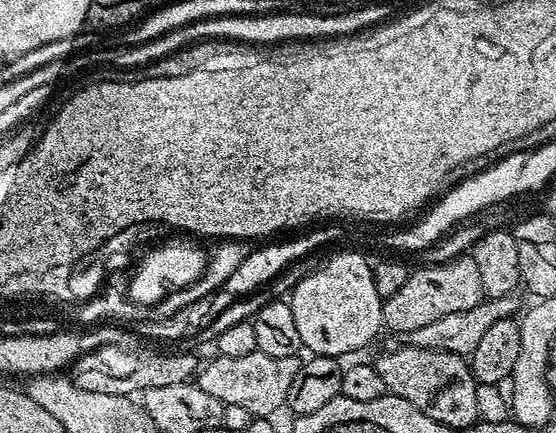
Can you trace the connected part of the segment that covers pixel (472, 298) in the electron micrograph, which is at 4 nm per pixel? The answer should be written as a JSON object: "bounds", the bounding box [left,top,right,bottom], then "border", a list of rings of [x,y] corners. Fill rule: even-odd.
{"bounds":[383,254,485,334],"border":[[[462,254],[447,263],[428,263],[422,267],[416,272],[414,269],[408,275],[405,286],[401,286],[401,290],[397,290],[397,294],[384,299],[383,323],[388,329],[392,328],[395,332],[406,334],[417,330],[420,326],[426,326],[428,322],[437,322],[437,318],[445,318],[445,314],[457,314],[457,310],[469,310],[485,299],[481,286],[481,273],[478,272],[477,262],[471,255]]]}

